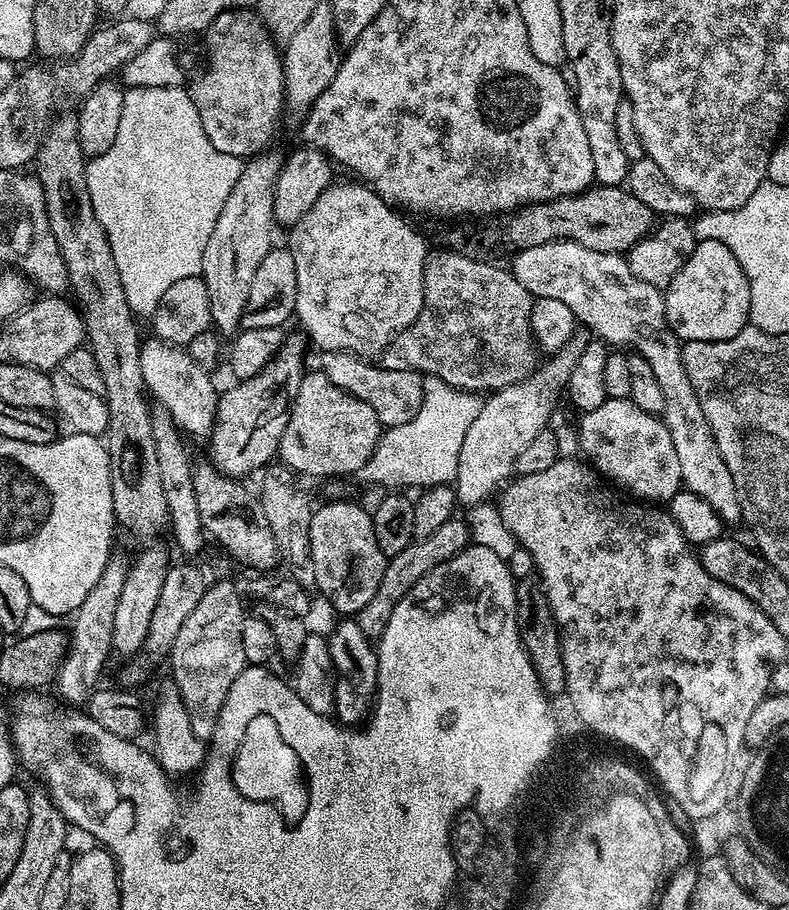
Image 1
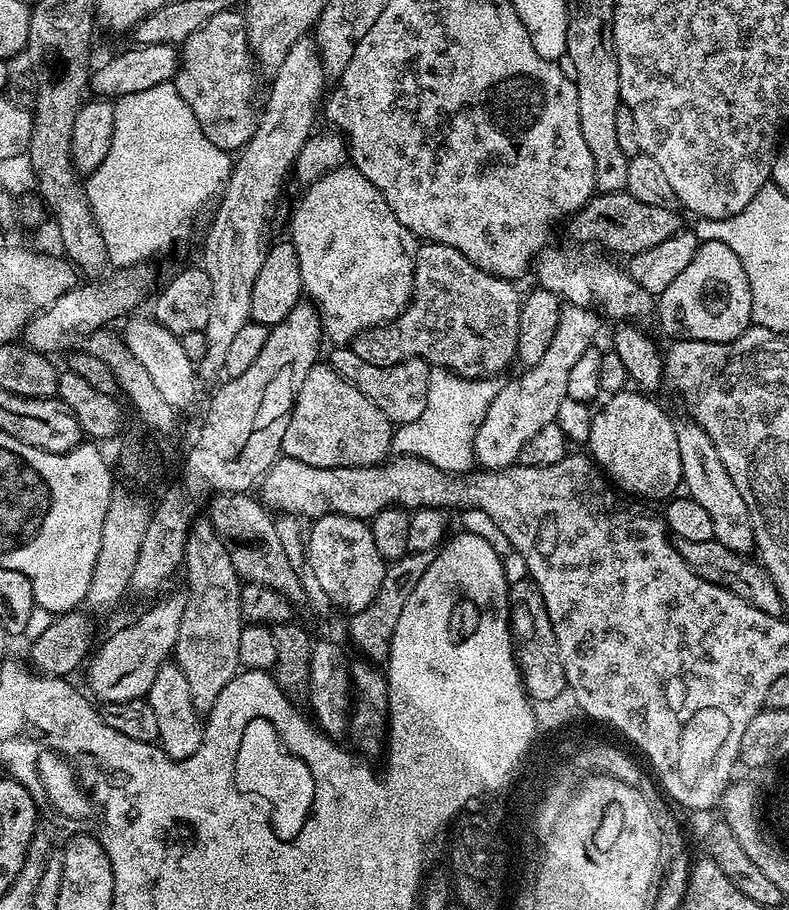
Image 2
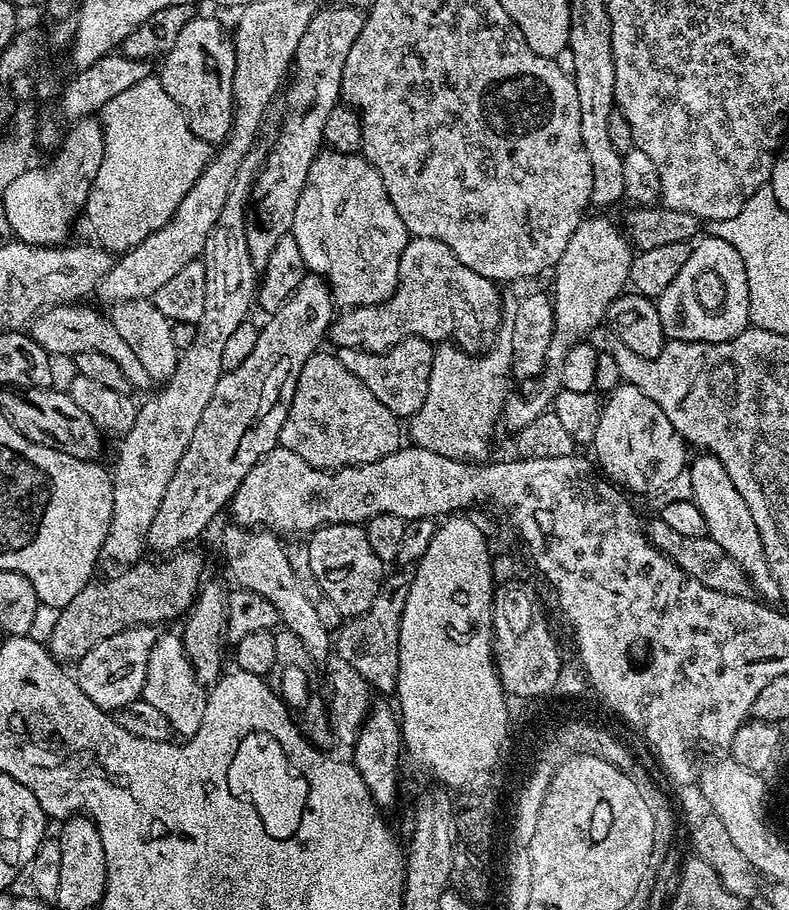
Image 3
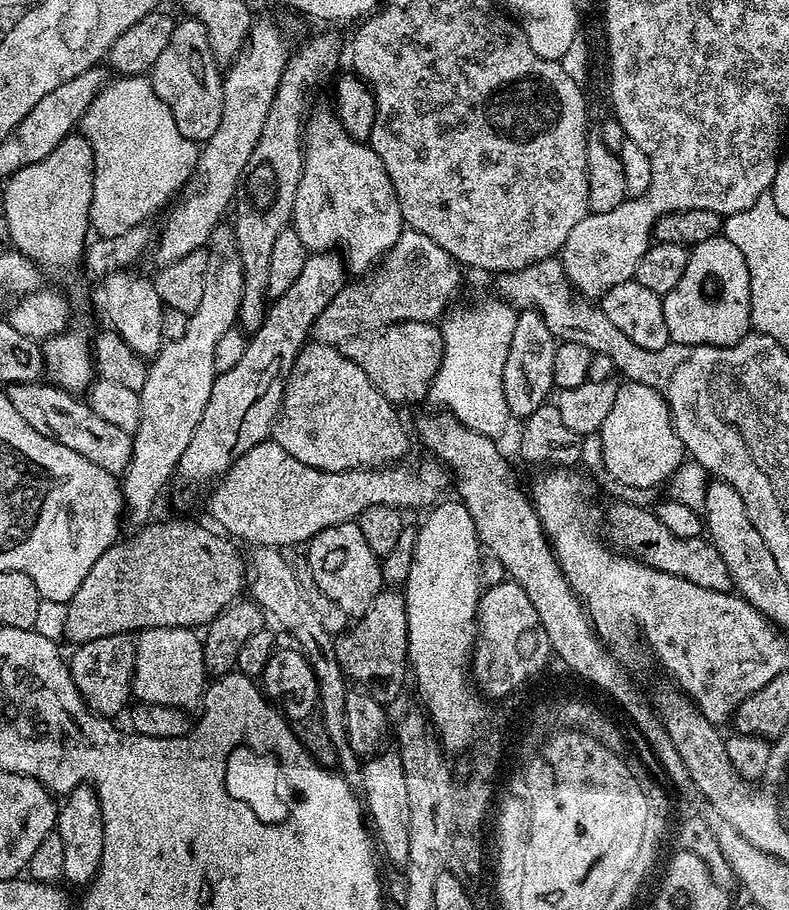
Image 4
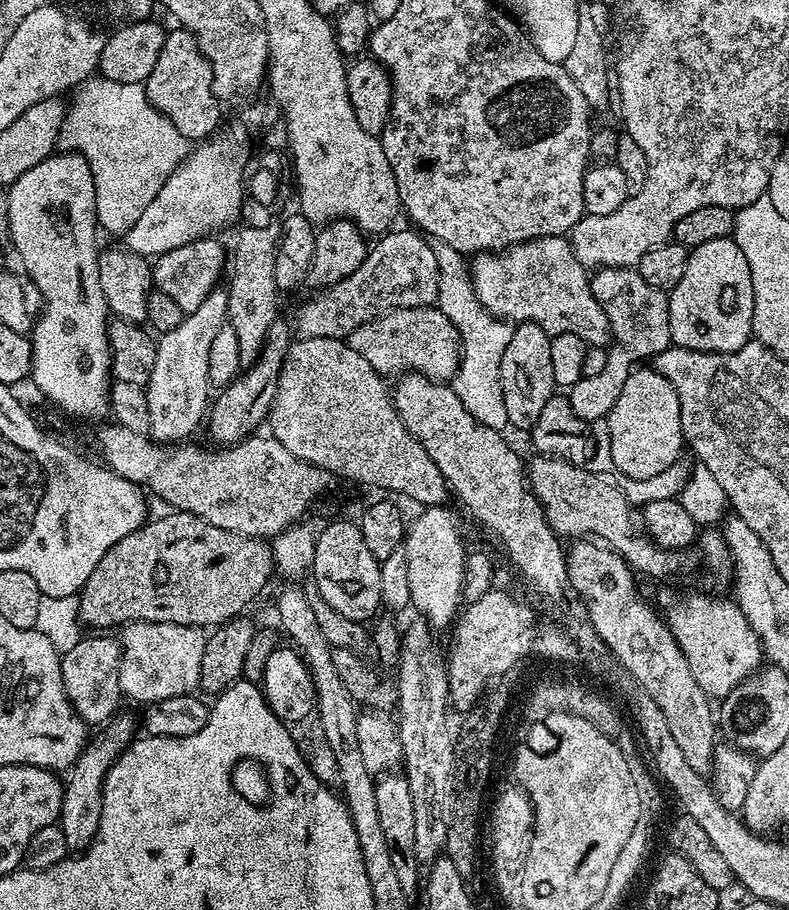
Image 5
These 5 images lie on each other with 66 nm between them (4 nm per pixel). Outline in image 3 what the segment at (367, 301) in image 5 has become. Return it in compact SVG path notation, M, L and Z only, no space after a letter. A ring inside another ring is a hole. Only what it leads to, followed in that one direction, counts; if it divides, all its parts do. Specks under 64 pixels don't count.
M412 236L400 259L394 294L380 304L341 311L332 321L330 340L333 340L336 348L361 348L383 354L398 342L417 336L429 342L454 342L456 347L463 348L465 352L479 354L489 347L500 326L502 295L496 288L499 287L493 281L474 274L470 266L462 266L450 246L442 246L442 242L434 238Z

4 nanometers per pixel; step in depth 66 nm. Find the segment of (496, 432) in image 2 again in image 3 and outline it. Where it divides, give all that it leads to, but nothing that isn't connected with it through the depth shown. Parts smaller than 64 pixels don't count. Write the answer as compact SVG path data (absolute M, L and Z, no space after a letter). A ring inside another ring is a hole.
M596 214L600 216L589 215L581 220L580 225L570 234L570 242L566 242L566 250L562 250L562 258L556 263L554 275L556 275L556 292L552 301L552 309L556 315L556 328L550 338L550 346L544 359L547 371L535 381L533 390L529 396L509 395L504 401L504 411L502 413L502 424L511 430L519 430L530 426L534 418L541 416L543 412L549 411L550 405L556 398L556 393L560 388L560 367L562 362L566 362L566 354L574 345L581 343L586 337L589 337L593 329L601 327L605 323L610 302L614 302L625 291L628 284L628 275L630 274L630 262L634 255L634 249L621 225L612 220L607 220L607 215Z

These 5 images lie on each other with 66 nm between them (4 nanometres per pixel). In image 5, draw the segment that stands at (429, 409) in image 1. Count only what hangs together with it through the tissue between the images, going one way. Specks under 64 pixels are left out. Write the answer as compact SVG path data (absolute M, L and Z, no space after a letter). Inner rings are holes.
M433 239L431 245L434 258L438 262L438 274L440 275L435 307L440 308L442 314L446 314L446 318L450 318L450 322L456 324L460 335L460 365L456 375L450 381L450 386L458 394L458 398L462 398L462 406L466 406L466 410L470 410L470 414L474 414L474 418L482 422L482 426L490 426L497 430L507 429L509 422L506 418L506 402L502 399L500 367L502 366L502 354L506 354L506 346L512 337L513 325L507 320L499 320L497 316L490 314L490 310L486 310L486 306L482 306L472 285L472 273L465 253L454 250L454 246L446 246L446 242L437 239Z

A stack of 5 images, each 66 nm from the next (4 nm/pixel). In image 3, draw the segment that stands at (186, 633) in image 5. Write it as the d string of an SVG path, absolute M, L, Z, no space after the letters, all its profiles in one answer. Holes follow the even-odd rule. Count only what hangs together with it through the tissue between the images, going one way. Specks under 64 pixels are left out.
M172 632L157 635L154 648L150 650L150 660L146 662L146 682L142 697L150 706L162 710L166 714L166 722L170 722L173 733L177 737L187 738L198 734L198 726L202 726L202 718L206 714L208 694L205 685L194 674L194 666L184 649L183 639Z

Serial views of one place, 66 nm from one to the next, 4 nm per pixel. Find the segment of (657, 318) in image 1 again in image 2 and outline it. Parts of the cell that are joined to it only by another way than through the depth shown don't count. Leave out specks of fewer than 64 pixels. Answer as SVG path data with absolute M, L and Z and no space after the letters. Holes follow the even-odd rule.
M552 251L541 252L535 261L535 283L539 287L550 290L561 299L580 307L593 305L605 317L608 315L628 318L631 317L628 316L631 312L648 312L651 308L653 311L654 297L646 290L642 290L642 286L638 286L638 282L634 282L634 278L630 278L630 274L621 265L619 268L618 265L610 264L606 260L579 260L568 252ZM691 418L677 419L675 421L676 437L678 438L678 454L682 458L682 488L687 495L694 498L694 502L708 511L710 519L714 525L714 539L730 546L730 550L745 554L753 551L756 539L754 530L750 522L750 510L746 510L746 502L742 499L742 493L738 491L738 486L734 486L734 478L730 478L730 473L726 470L722 458L718 458L718 450L714 450L714 442L710 442L710 434L702 430L702 426Z

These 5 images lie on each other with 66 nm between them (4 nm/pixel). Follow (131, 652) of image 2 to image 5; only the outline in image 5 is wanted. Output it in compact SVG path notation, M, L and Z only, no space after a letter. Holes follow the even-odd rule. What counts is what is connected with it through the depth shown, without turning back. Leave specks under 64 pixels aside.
M108 634L88 635L81 638L78 646L66 650L61 655L60 665L64 679L64 694L75 708L77 717L83 720L85 725L103 726L121 711L122 693L118 682L120 641L113 637L111 640L108 637L111 635Z

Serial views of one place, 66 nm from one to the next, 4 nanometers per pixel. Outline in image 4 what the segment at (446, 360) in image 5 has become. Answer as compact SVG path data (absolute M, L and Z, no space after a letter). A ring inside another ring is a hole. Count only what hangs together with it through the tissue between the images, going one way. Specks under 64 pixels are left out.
M407 320L366 336L355 336L339 345L341 354L350 358L374 382L391 404L403 406L425 399L426 386L438 374L444 353L444 334L435 323Z

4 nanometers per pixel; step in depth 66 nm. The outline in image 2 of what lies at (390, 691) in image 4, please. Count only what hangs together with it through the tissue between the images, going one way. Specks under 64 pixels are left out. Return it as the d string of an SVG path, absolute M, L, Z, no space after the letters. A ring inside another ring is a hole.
M407 552L402 558L391 561L385 567L382 586L378 586L378 594L370 606L366 606L361 612L351 613L348 624L348 636L352 639L354 647L360 651L359 655L369 662L387 661L390 642L394 634L394 626L398 626L398 614L402 614L402 606L406 598L410 598L410 590L418 586L418 578L430 566L433 553Z

